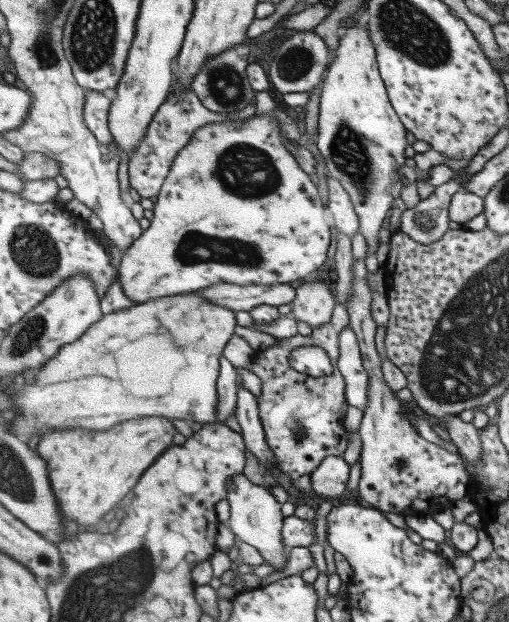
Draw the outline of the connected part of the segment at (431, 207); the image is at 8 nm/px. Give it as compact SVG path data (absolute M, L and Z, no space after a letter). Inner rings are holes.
M460 171L454 174L450 182L435 188L435 191L415 208L406 209L401 219L401 230L421 244L433 244L446 234L451 208L455 194L463 191Z

